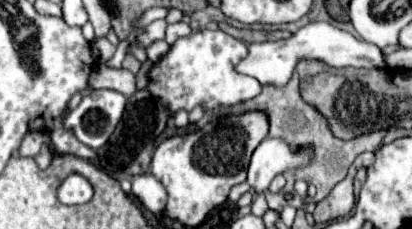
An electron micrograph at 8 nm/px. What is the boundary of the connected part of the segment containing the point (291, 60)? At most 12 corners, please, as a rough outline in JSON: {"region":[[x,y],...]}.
{"region":[[330,23],[250,43],[236,71],[286,85],[300,59],[386,69],[372,43]]}

